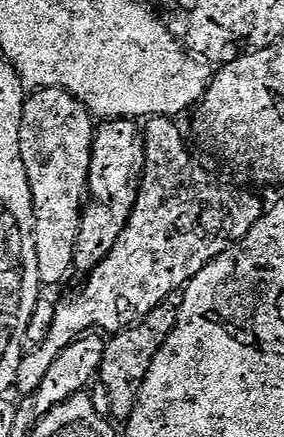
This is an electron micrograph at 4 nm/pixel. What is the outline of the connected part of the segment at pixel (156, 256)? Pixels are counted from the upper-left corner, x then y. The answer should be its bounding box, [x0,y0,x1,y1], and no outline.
[17,117,265,395]

